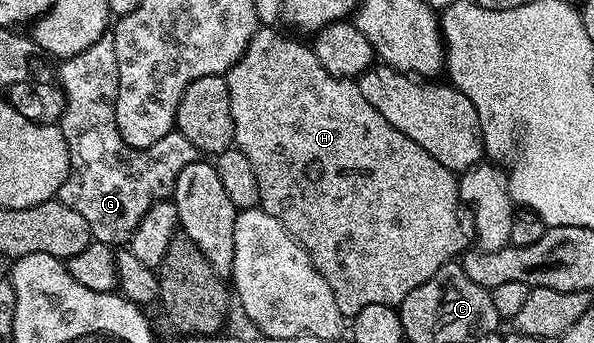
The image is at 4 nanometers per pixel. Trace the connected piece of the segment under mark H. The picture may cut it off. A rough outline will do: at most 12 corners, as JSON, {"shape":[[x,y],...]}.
{"shape":[[308,44],[224,74],[235,148],[341,316],[466,252],[453,170]]}

